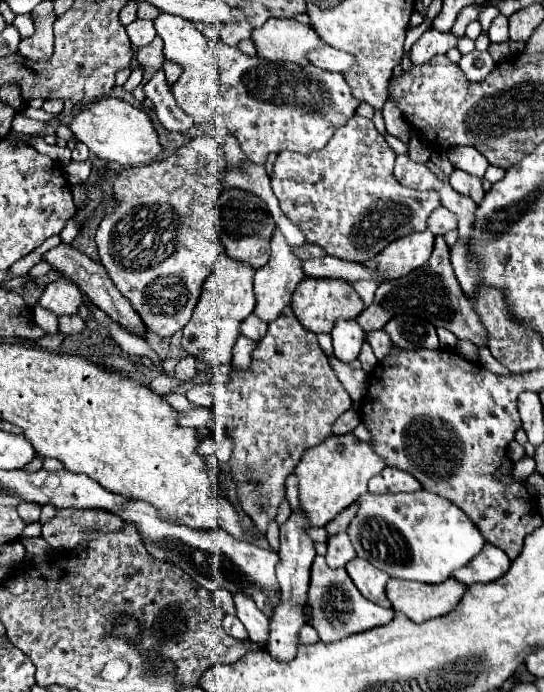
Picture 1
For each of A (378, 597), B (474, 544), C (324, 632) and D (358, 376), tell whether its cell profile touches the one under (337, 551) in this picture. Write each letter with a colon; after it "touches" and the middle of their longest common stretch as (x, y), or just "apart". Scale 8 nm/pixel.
A: touches (349, 561)
B: touches (352, 543)
C: touches (329, 565)
D: apart

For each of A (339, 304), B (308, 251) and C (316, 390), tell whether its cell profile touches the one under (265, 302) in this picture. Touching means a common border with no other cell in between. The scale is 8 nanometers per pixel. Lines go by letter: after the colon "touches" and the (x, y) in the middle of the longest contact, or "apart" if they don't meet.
A: touches (295, 289)
B: touches (296, 255)
C: touches (279, 314)

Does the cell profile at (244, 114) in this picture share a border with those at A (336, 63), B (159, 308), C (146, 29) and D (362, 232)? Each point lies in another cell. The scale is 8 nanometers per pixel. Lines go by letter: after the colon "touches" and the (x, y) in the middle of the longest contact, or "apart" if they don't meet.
A: touches (326, 69)
B: touches (207, 137)
C: touches (155, 27)
D: touches (322, 147)

